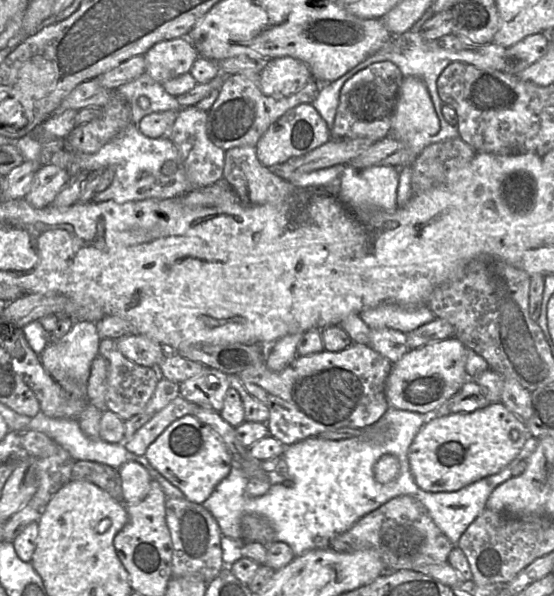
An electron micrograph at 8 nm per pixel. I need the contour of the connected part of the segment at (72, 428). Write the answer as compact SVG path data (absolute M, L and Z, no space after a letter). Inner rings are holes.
M39 412L34 417L31 418L31 421L26 429L19 431L21 434L25 431L33 429L45 433L54 441L56 441L60 446L66 449L72 457L77 460L88 460L96 461L106 465L109 465L117 470L120 467L129 461L136 461L143 465L149 472L151 478L156 480L162 487L163 492L167 498L175 497L186 499L184 493L164 478L148 461L145 455L136 455L126 449L124 443L111 443L107 442L101 438L90 438L87 437L81 430L79 422L77 419L70 418L52 418L45 415L43 412Z

